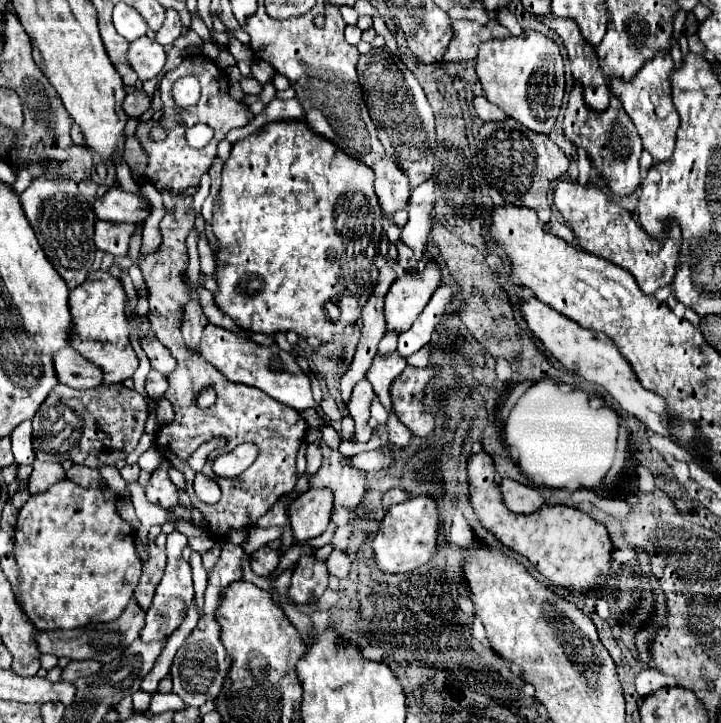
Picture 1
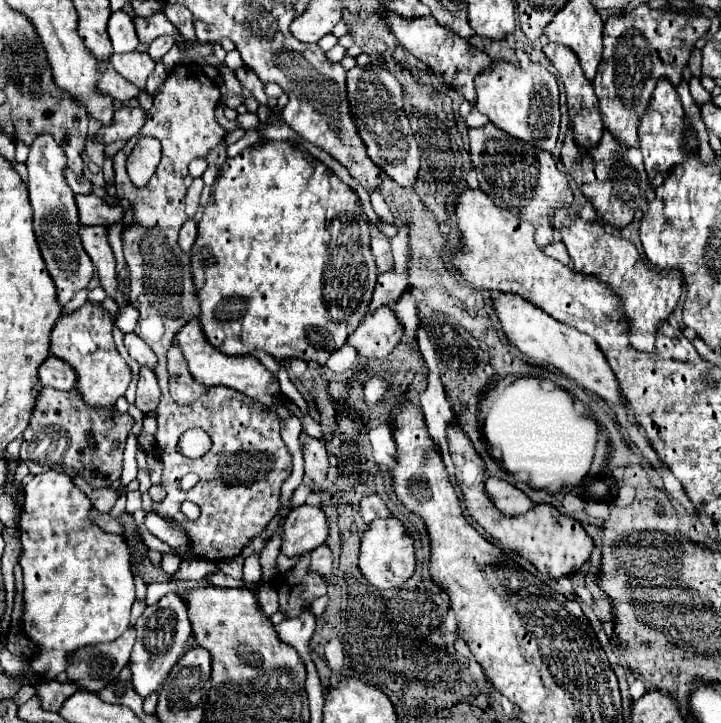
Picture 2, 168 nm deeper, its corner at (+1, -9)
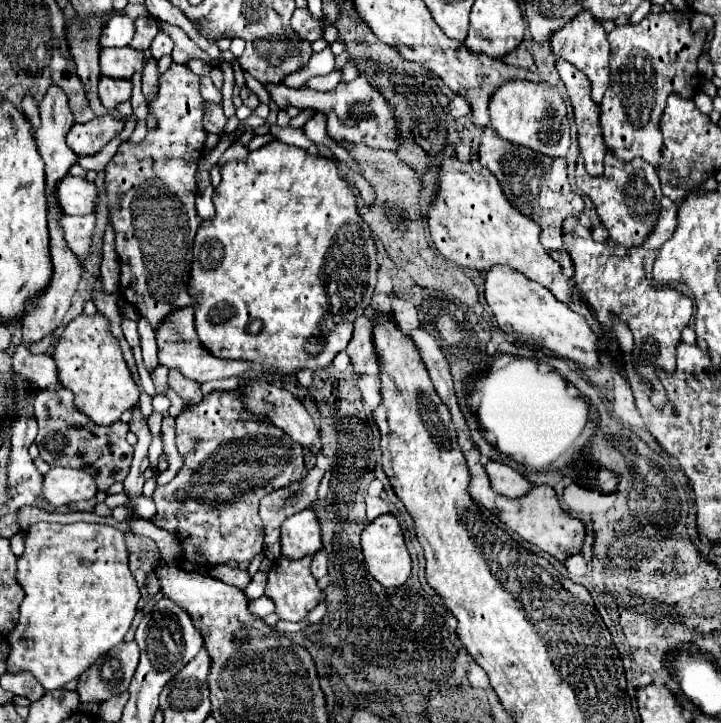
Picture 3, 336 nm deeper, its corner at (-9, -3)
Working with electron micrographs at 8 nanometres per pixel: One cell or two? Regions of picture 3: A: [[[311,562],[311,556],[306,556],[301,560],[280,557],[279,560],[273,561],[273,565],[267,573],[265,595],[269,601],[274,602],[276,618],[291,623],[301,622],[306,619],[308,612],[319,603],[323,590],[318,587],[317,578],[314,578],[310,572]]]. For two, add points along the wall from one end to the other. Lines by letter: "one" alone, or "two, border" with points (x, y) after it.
A: one

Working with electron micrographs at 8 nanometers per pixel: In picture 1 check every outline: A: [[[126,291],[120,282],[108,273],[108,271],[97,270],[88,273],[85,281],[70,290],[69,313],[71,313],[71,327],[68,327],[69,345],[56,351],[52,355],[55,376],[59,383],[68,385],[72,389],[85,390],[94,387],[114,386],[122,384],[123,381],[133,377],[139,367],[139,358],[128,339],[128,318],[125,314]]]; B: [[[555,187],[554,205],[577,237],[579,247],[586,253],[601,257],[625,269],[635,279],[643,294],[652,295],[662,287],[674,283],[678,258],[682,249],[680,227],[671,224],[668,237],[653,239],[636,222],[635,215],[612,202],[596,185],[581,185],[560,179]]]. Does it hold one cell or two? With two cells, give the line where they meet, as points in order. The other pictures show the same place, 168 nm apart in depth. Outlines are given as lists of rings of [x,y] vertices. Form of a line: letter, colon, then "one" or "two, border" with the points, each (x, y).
A: two, border (69, 345), (99, 370), (102, 384)
B: one

